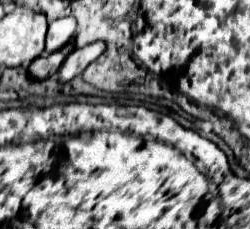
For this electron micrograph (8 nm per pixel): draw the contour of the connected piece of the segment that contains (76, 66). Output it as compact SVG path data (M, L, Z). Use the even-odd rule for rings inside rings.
M95 42L95 44L89 44L85 48L79 48L79 50L73 50L65 62L61 64L59 72L57 72L57 80L61 84L67 84L69 80L73 80L75 76L79 76L99 54L103 54L103 48L105 44L103 42Z

